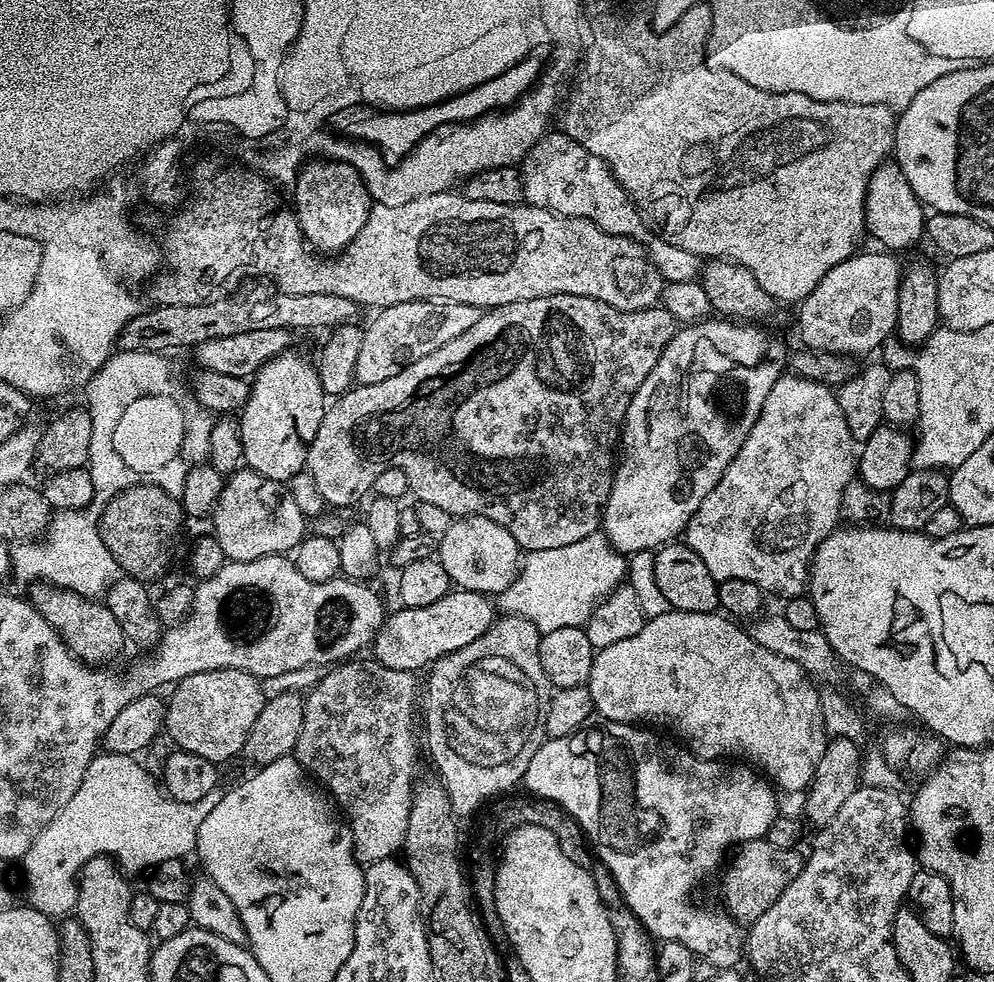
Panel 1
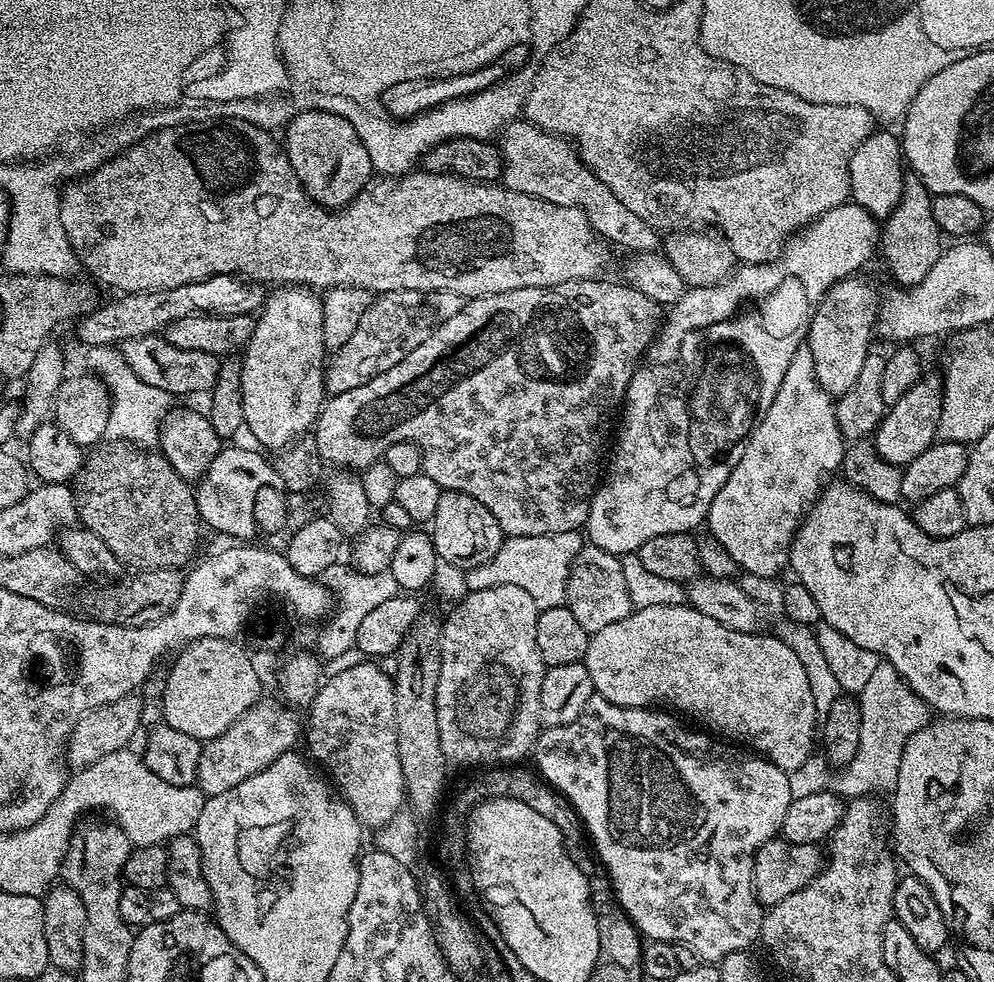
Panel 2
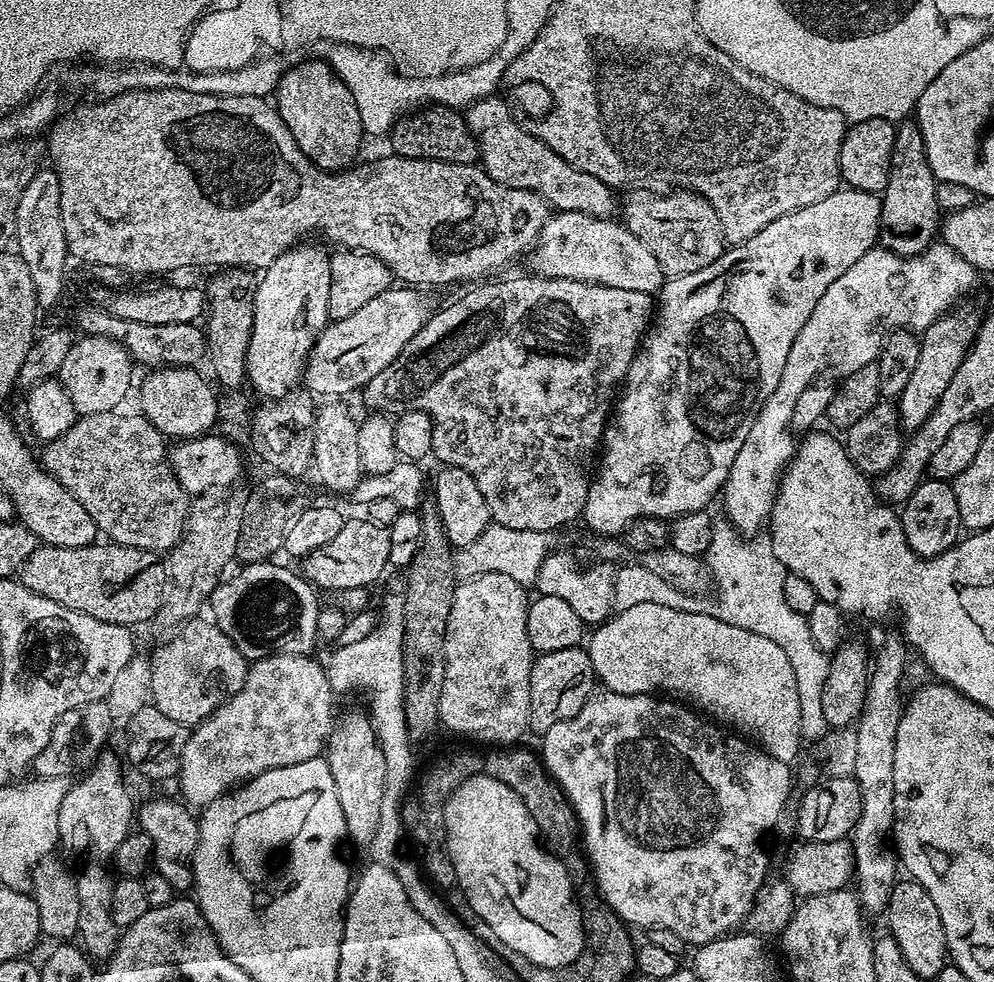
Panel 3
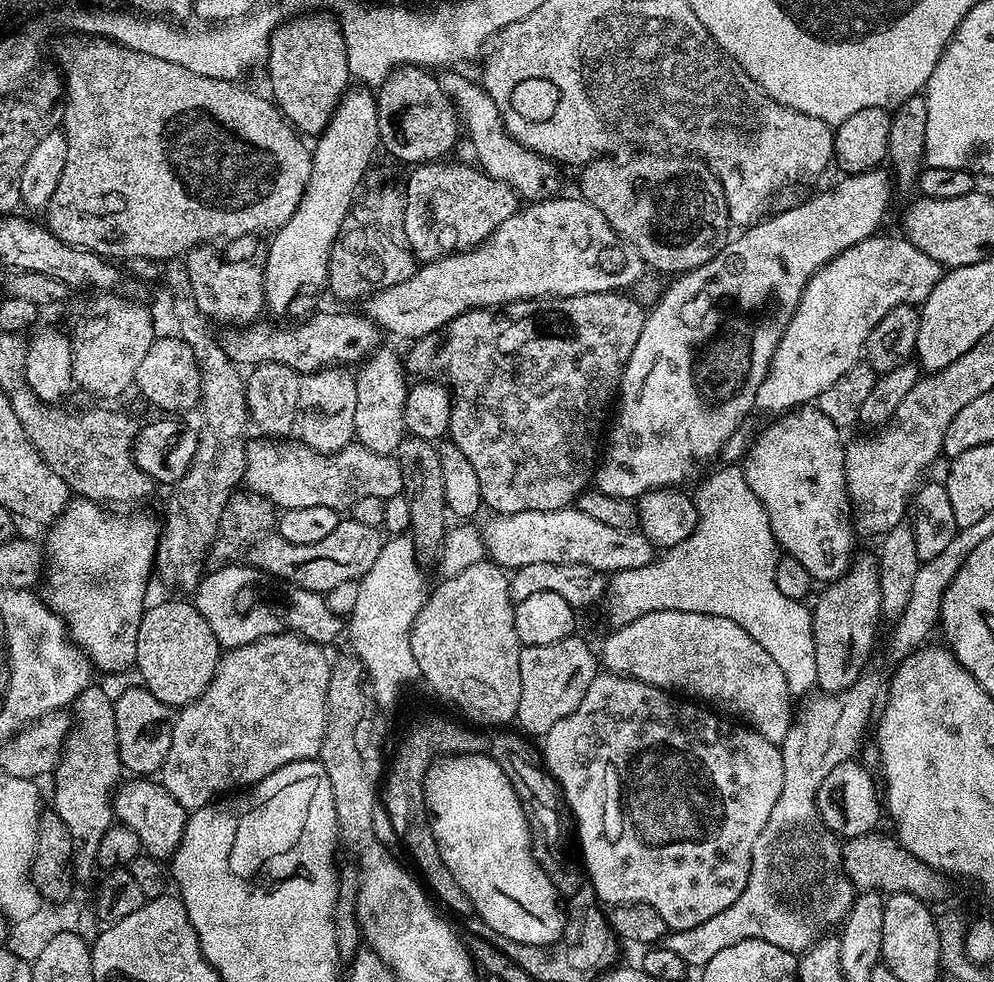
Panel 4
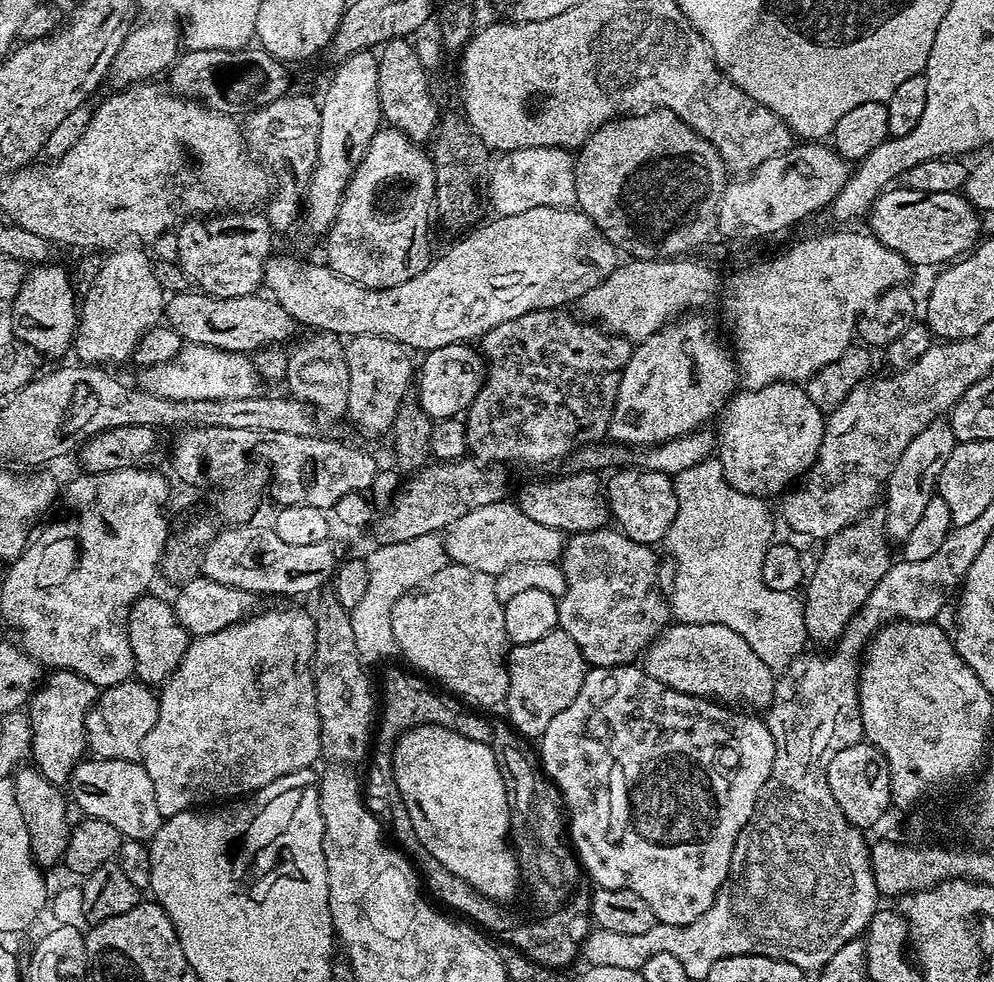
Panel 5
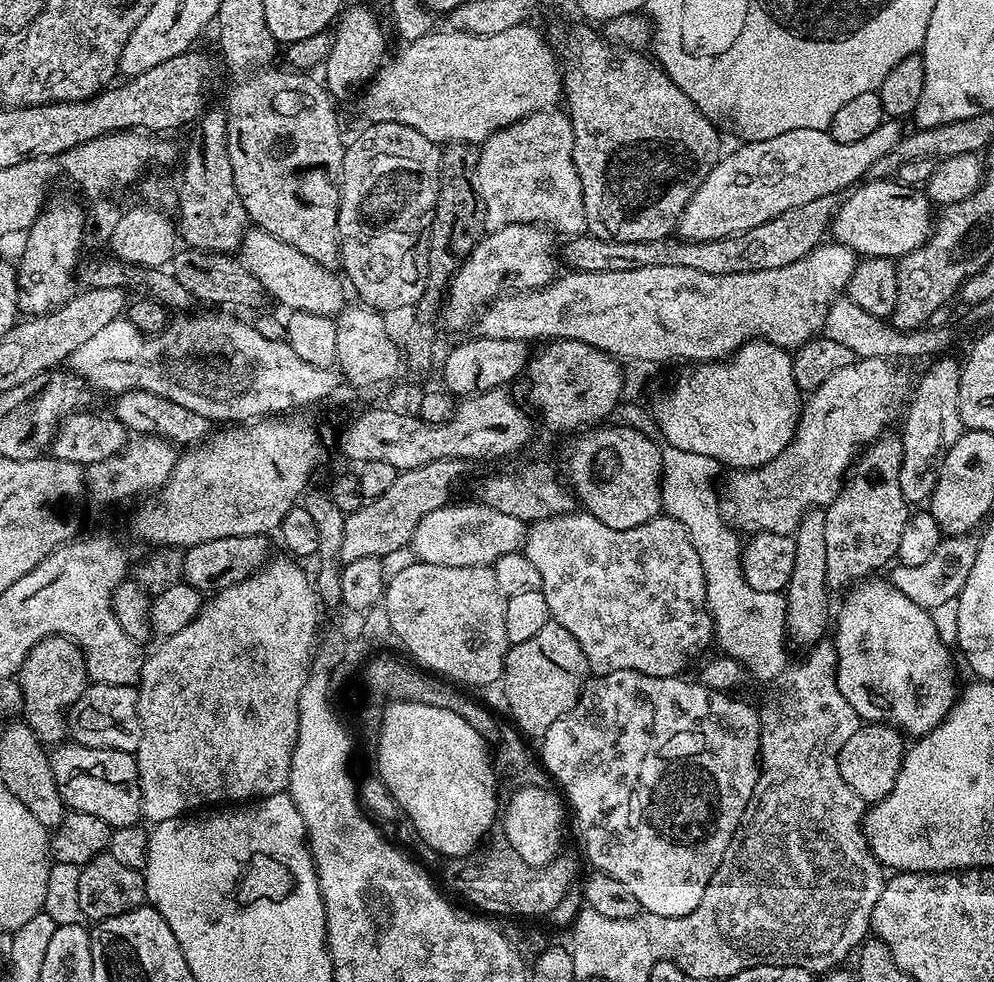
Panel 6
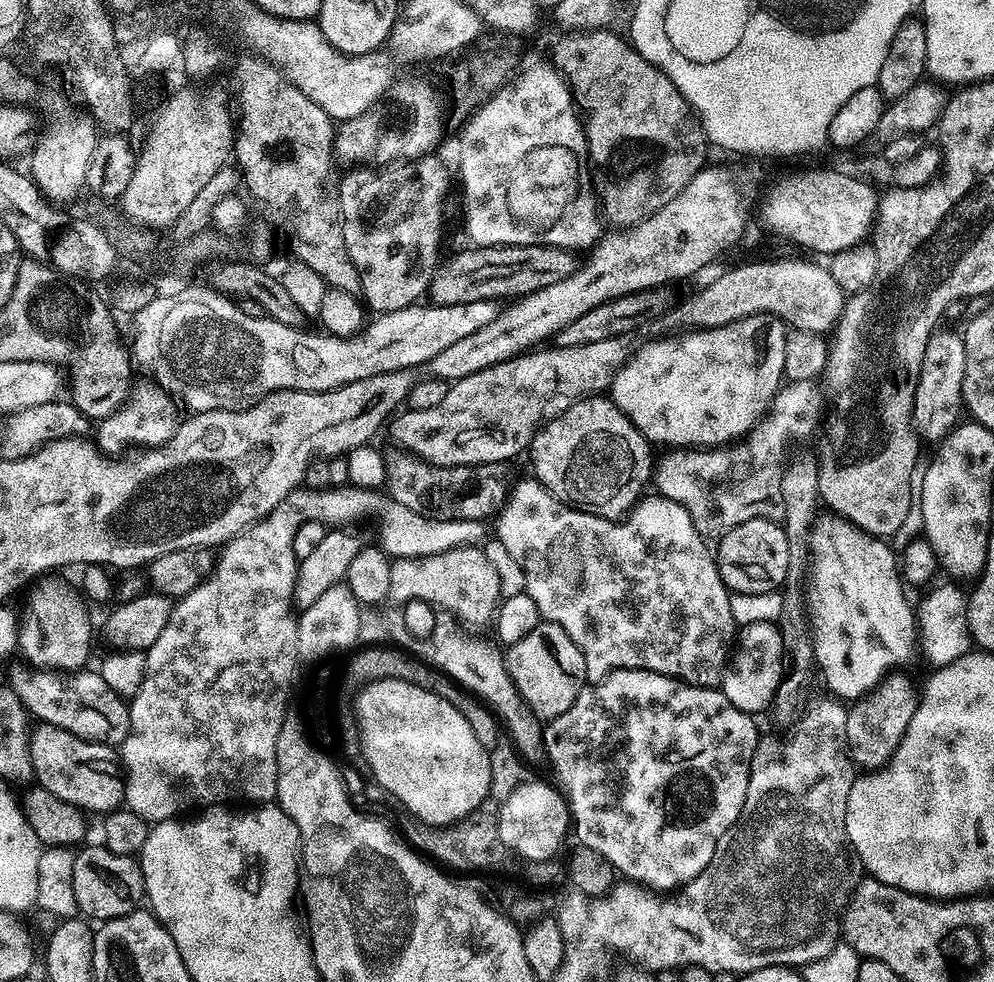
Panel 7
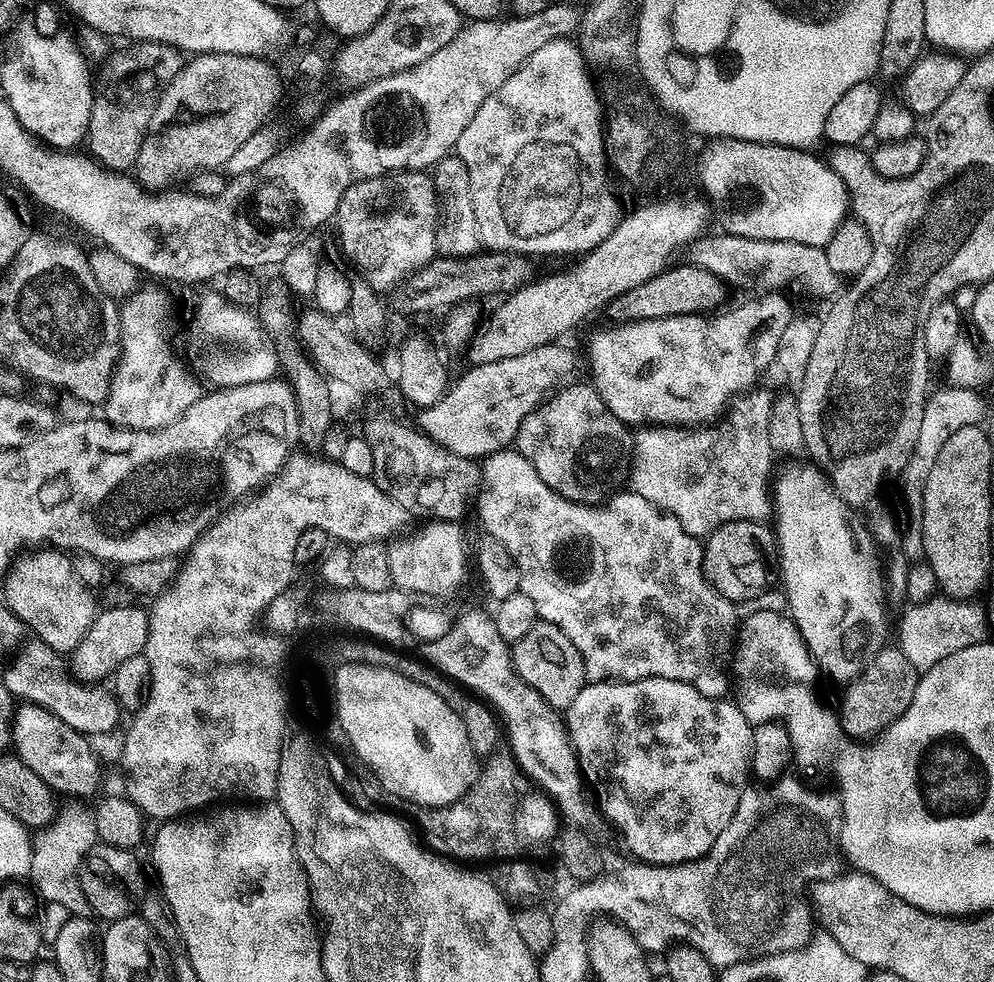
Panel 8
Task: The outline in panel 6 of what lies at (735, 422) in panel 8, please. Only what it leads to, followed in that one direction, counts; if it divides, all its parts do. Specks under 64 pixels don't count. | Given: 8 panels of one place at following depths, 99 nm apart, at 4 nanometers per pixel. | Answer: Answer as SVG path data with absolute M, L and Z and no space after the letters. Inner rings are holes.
M866 357L830 374L830 378L826 378L826 382L822 382L822 386L815 388L803 401L796 436L788 443L786 450L782 450L778 458L766 462L761 468L736 470L729 475L732 477L729 478L728 485L722 488L725 520L733 528L748 534L773 532L779 536L792 536L804 515L812 509L825 509L832 504L843 488L862 445L871 441L883 429L880 427L887 420L899 421L909 403L914 380L895 366L891 359Z

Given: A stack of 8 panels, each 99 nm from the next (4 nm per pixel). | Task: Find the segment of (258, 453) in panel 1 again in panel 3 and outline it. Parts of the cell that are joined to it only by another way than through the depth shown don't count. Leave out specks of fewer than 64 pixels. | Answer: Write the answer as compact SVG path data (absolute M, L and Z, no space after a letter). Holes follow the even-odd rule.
M300 242L295 246L288 248L274 262L270 262L268 268L263 269L261 280L257 279L254 284L252 293L252 309L254 310L254 326L250 334L250 342L248 343L248 353L246 354L246 380L252 388L262 398L277 399L289 395L297 387L296 383L301 383L304 380L304 365L308 362L308 357L312 355L312 347L317 338L320 337L320 332L329 324L330 317L328 314L328 303L330 302L330 266L332 265L329 253L324 253L316 244L304 244L308 242Z

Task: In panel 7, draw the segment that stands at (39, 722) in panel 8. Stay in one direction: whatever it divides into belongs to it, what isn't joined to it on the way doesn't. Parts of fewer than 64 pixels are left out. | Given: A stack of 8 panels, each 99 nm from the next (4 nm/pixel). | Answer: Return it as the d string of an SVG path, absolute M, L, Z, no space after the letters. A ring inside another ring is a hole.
M37 723L32 730L30 754L39 787L54 794L54 798L70 802L70 806L80 809L85 814L107 814L124 804L126 776L118 763L115 747L96 744L93 740L83 740L61 728Z

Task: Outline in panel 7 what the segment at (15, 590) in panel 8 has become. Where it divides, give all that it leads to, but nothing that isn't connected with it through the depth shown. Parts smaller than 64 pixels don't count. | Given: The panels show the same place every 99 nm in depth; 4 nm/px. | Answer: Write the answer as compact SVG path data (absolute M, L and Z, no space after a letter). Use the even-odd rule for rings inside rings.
M48 584L28 600L28 613L18 628L18 652L36 670L71 674L81 671L92 652L92 626L72 592Z

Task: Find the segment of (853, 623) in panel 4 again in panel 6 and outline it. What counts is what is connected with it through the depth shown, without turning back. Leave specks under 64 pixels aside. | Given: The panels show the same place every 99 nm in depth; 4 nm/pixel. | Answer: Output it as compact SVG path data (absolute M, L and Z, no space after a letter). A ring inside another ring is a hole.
M877 435L859 453L843 488L834 502L823 509L829 589L847 590L853 584L859 584L861 580L879 573L876 572L879 568L887 569L896 560L898 541L902 539L902 530L910 515L910 505L900 485L902 442L899 435L884 435Z

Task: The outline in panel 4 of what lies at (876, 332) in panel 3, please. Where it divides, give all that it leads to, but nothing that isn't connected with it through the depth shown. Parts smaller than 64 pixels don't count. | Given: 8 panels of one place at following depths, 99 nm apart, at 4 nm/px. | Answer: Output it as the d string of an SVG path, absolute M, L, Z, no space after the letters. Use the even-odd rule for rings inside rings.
M877 234L850 246L850 250L842 250L842 254L838 254L828 264L823 264L808 279L808 285L802 290L802 298L796 304L796 313L788 320L780 335L780 345L774 350L762 394L757 395L755 407L776 412L772 414L784 414L815 401L822 394L822 390L838 382L838 378L842 378L846 370L861 363L866 338L870 338L870 330L878 326L884 315L894 306L923 304L941 275L941 264L934 262L930 254L922 254L918 246L914 246L900 234Z

